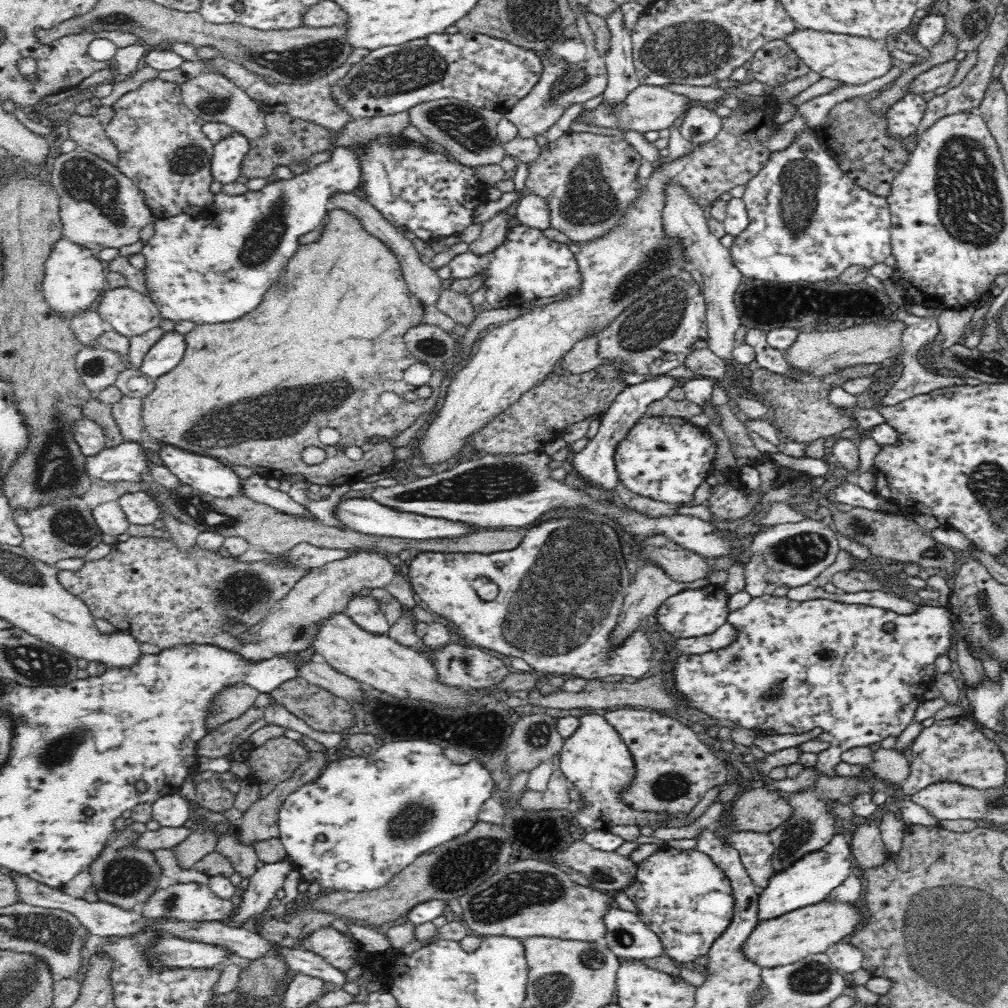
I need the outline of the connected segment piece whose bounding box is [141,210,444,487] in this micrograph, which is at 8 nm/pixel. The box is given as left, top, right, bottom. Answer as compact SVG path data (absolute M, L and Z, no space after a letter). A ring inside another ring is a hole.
M331 210L331 212L328 212L319 239L316 242L312 242L312 244L304 245L304 248L300 248L296 252L296 256L292 256L292 262L288 262L288 266L284 268L284 274L280 274L280 278L278 278L278 282L282 282L282 284L274 284L272 292L268 292L264 296L262 304L256 310L252 310L248 316L240 318L238 322L226 322L226 324L220 324L220 326L195 325L191 331L184 335L186 354L182 356L180 364L177 364L170 372L156 378L154 380L156 383L155 389L143 399L141 419L144 430L148 432L148 436L151 439L154 439L154 447L158 443L172 445L189 453L217 458L225 465L240 464L240 466L248 466L256 474L266 479L275 478L280 480L286 474L301 474L309 484L313 483L320 486L329 485L334 487L336 485L363 481L366 476L385 471L393 466L393 463L397 460L392 453L392 442L389 442L388 439L396 438L402 431L414 424L416 419L420 418L424 412L434 408L434 404L438 400L438 394L440 394L440 384L444 377L444 371L438 365L430 365L433 371L428 381L428 386L433 390L432 395L426 399L412 398L412 392L417 386L406 384L402 380L402 374L406 372L406 368L410 368L412 364L416 364L420 360L408 352L408 348L404 344L404 334L406 334L408 328L420 324L422 314L424 314L424 304L408 288L408 284L406 284L406 280L402 276L403 273L400 272L401 265L396 255L384 244L380 243L378 238L370 236L360 226L362 224L352 214L344 210ZM380 394L398 394L402 400L396 402L396 406L384 406L384 398L380 398ZM328 426L342 432L342 440L338 444L330 446L322 444L318 440L318 432L322 428L328 428ZM308 446L323 448L327 453L326 459L319 465L304 463L304 458L302 458L301 454L304 454L304 450L308 450ZM350 446L356 446L358 450L363 450L363 457L359 461L352 461L345 456L344 451L346 448L350 448Z

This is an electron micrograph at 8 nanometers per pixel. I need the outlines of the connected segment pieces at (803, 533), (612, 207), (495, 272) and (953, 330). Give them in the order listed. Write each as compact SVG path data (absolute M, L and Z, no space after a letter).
M828 518L776 524L758 532L750 540L750 560L744 564L745 591L752 597L772 593L777 586L804 586L836 560L839 547Z
M571 132L549 143L547 149L530 164L525 182L526 194L543 196L550 205L552 227L568 235L575 244L599 241L618 230L635 202L644 194L646 179L638 178L642 155L618 135Z
M518 223L516 228L508 232L505 242L493 252L474 254L464 249L448 266L452 270L454 280L480 277L487 292L484 306L492 310L526 302L539 304L552 301L558 296L578 290L584 282L575 254L570 252L566 244L548 239L542 230L534 226Z
M973 305L940 309L940 314L937 316L939 333L944 334L946 339L941 350L946 350L946 348L953 346L964 334L964 330L970 324L974 312L975 307Z

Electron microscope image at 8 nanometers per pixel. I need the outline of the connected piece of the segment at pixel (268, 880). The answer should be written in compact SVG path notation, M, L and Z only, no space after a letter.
M290 857L279 863L262 865L261 868L257 869L257 871L250 876L248 887L241 895L242 902L240 902L238 910L234 913L234 917L231 918L233 926L240 927L248 918L252 918L252 916L261 916L262 912L270 909L272 906L276 906L274 896L276 896L276 892L282 888L286 876L288 876L293 869L294 866Z

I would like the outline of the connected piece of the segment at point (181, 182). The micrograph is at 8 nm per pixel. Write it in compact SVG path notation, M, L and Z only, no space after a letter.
M158 77L146 80L138 89L127 92L114 104L114 117L104 125L108 140L118 149L117 167L133 179L143 192L145 204L157 219L183 214L186 206L205 208L214 201L210 184L215 181L211 171L214 143L202 132L202 120L184 103L179 83L166 82Z

